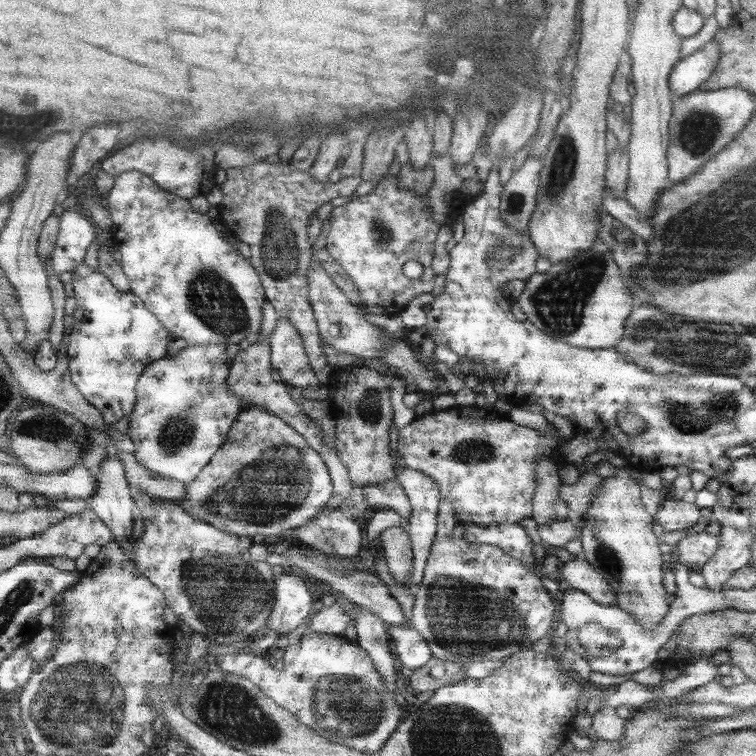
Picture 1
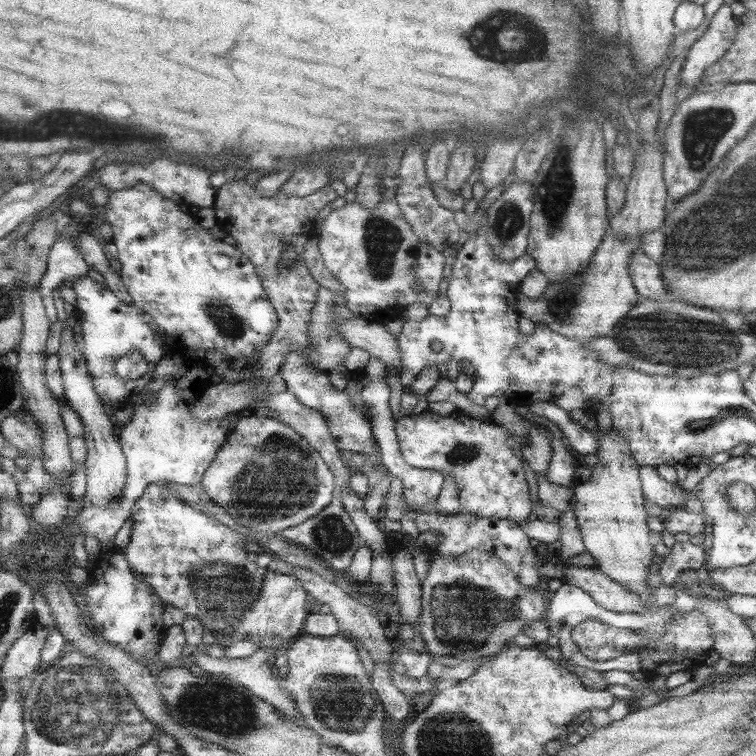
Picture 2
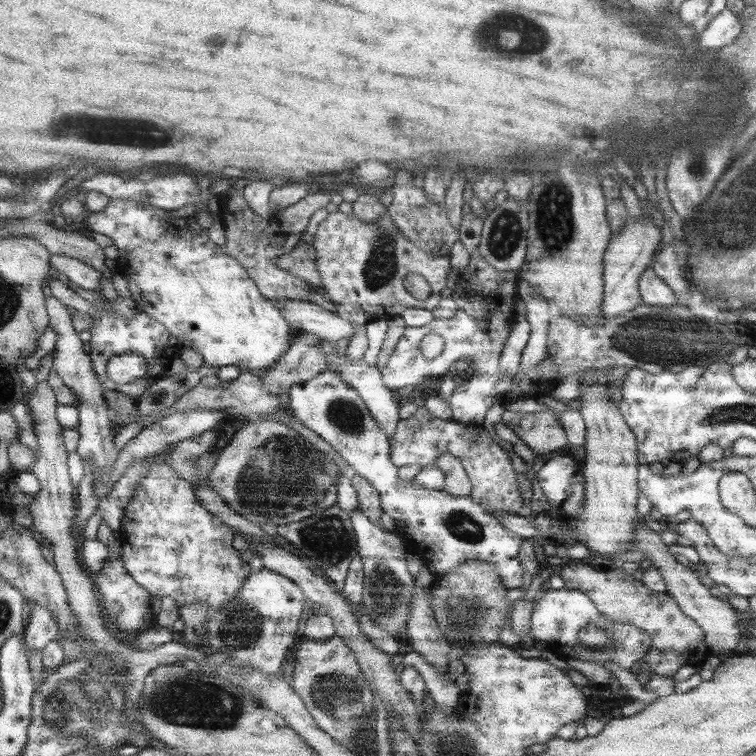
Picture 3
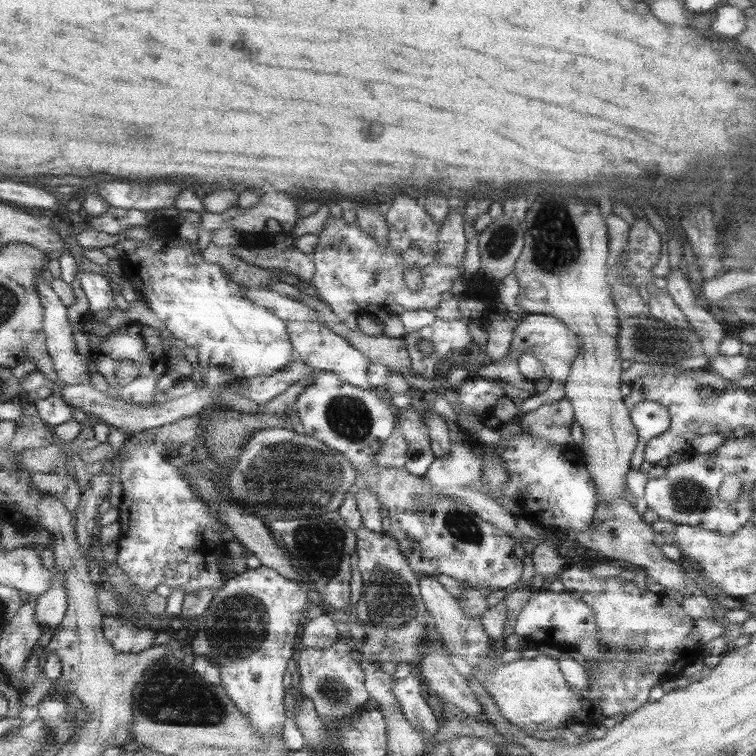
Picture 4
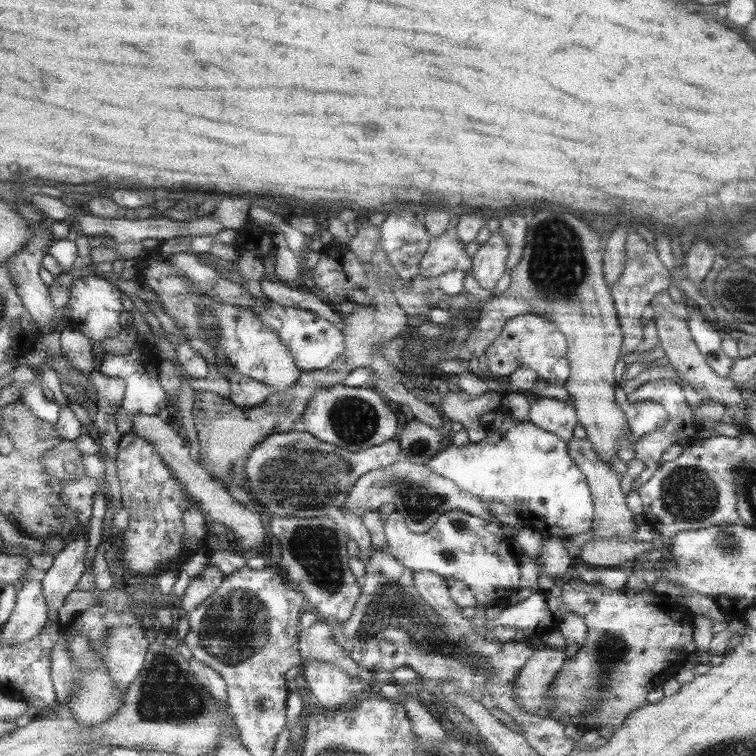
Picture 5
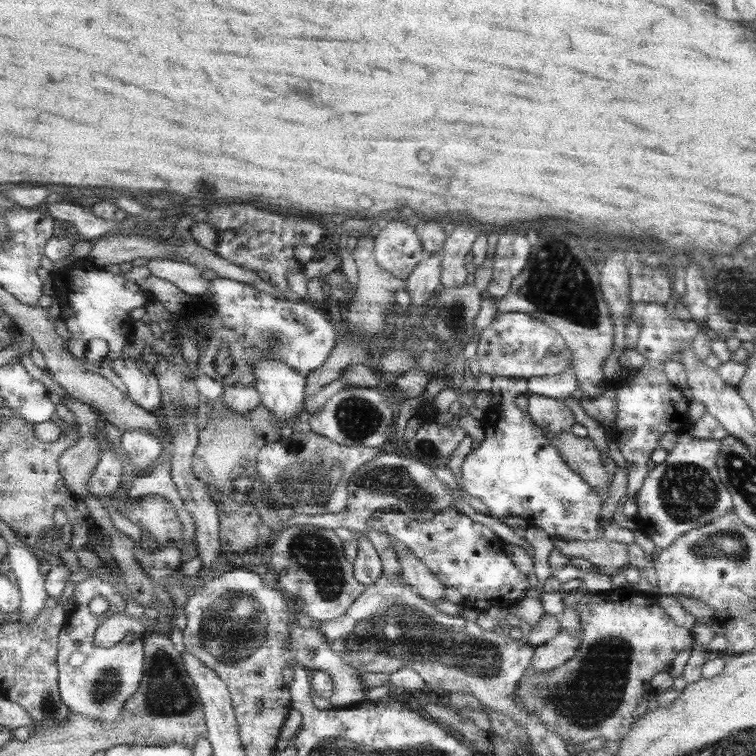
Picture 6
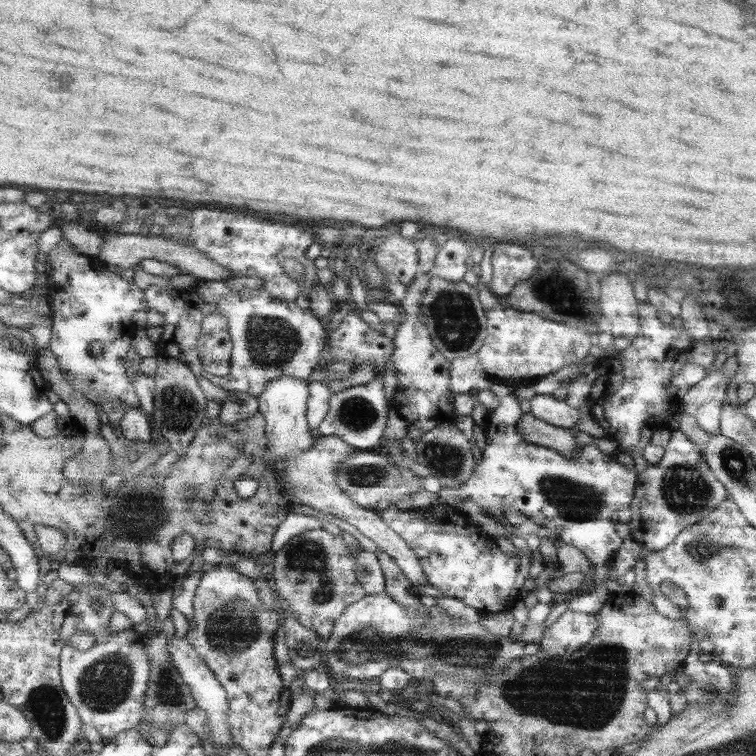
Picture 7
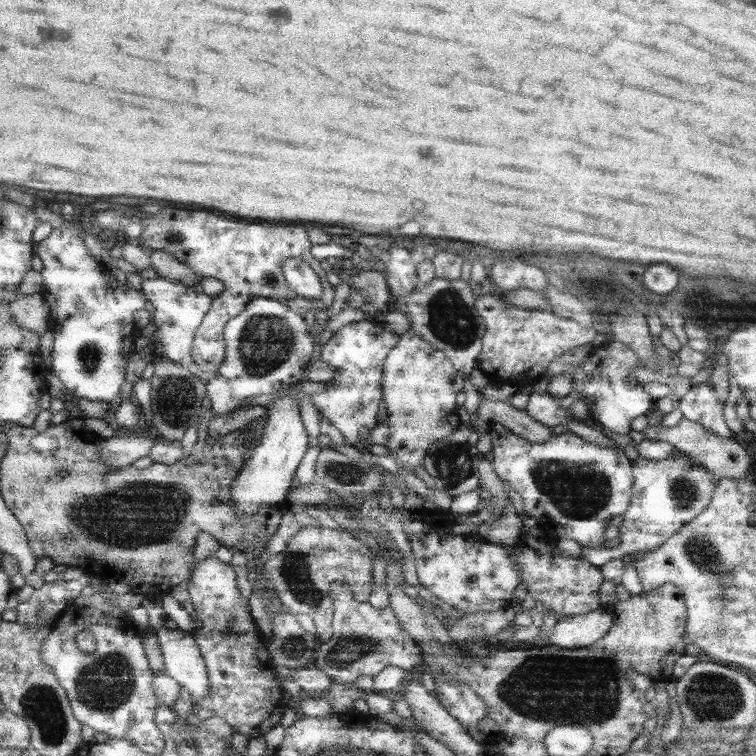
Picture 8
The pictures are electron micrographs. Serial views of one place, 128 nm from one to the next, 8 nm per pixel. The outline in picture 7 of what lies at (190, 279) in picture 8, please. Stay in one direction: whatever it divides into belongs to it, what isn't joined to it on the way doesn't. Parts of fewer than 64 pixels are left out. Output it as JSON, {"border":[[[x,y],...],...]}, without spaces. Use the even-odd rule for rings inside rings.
{"border":[[[110,232],[108,233],[108,239],[104,241],[104,245],[101,247],[98,258],[118,270],[129,268],[135,270],[147,259],[160,260],[165,264],[178,268],[184,275],[195,276],[205,283],[210,281],[228,281],[235,278],[230,269],[205,256],[204,251],[199,250],[194,244],[184,243],[184,241],[172,241],[168,237],[164,237],[164,235]]]}

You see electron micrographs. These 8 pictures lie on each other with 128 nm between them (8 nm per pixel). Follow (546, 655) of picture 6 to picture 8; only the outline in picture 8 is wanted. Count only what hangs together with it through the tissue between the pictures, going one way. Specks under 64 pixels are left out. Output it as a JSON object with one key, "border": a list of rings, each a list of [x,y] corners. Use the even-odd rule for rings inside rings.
{"border":[[[604,608],[586,614],[566,615],[548,631],[551,633],[550,644],[568,650],[590,646],[606,635],[613,620],[613,616]]]}

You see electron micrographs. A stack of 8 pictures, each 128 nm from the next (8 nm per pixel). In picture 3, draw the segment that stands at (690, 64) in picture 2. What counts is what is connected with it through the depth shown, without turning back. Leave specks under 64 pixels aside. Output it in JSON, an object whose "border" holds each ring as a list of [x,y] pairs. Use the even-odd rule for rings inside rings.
{"border":[[[724,8],[702,30],[700,34],[700,54],[715,52],[732,44],[742,30],[737,14]]]}

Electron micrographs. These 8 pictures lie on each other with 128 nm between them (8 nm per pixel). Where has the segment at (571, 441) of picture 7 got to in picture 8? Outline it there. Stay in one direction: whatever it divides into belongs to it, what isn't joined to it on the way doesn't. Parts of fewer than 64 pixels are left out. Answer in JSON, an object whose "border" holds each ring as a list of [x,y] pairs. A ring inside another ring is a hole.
{"border":[[[482,400],[476,410],[478,420],[489,424],[502,424],[516,436],[530,442],[546,442],[554,436],[552,427],[546,426],[528,415],[525,410],[517,410],[509,402]]]}

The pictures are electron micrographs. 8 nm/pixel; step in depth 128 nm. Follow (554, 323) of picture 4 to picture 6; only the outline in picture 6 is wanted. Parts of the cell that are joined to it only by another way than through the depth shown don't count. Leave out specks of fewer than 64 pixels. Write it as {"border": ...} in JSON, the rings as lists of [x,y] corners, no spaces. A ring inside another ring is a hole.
{"border":[[[525,313],[500,314],[478,340],[477,360],[481,372],[491,377],[554,376],[572,364],[572,352],[556,331],[542,320]]]}

